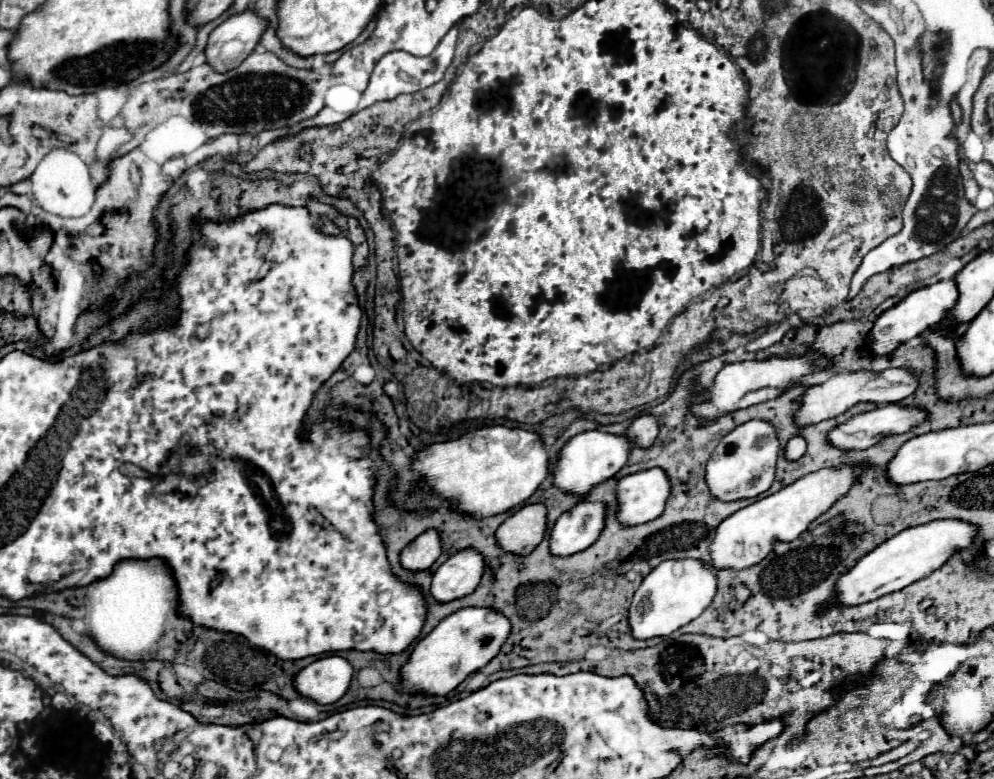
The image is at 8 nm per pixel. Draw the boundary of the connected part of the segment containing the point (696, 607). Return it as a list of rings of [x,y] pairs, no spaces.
[[[666,560],[656,566],[636,590],[628,610],[630,632],[636,640],[668,636],[680,626],[698,618],[702,610],[712,602],[714,594],[716,582],[712,568],[704,568],[698,560]]]

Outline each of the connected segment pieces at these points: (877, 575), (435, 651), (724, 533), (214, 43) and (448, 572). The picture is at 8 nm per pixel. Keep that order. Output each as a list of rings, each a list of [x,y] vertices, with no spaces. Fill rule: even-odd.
[[[934,520],[924,526],[906,528],[904,532],[896,534],[894,538],[880,544],[876,550],[866,554],[852,570],[844,572],[836,580],[836,586],[832,592],[832,602],[822,604],[818,614],[824,614],[826,610],[830,610],[834,606],[860,606],[860,604],[876,600],[884,594],[902,590],[904,586],[920,580],[922,576],[940,568],[958,548],[968,548],[974,540],[974,532],[976,532],[974,526],[960,522],[960,520]]]
[[[462,608],[448,618],[444,618],[430,634],[426,634],[410,652],[406,664],[400,666],[400,684],[396,686],[404,694],[422,694],[422,696],[446,696],[452,692],[468,674],[484,668],[498,652],[504,640],[510,634],[510,622],[500,612],[492,608]]]
[[[840,466],[840,468],[822,468],[818,472],[812,472],[794,484],[782,488],[776,494],[770,494],[766,498],[756,500],[754,504],[734,512],[728,516],[720,526],[716,528],[716,536],[710,542],[710,562],[712,568],[716,570],[744,570],[748,566],[754,566],[762,562],[770,550],[772,544],[778,542],[792,542],[796,540],[808,524],[824,514],[854,482],[854,476],[860,470],[852,470],[850,466]]]
[[[252,12],[230,16],[208,38],[204,48],[206,64],[210,64],[218,74],[234,70],[252,54],[264,30],[266,22]]]
[[[462,550],[450,556],[432,578],[430,594],[436,602],[452,602],[476,590],[484,570],[484,558],[476,550]]]

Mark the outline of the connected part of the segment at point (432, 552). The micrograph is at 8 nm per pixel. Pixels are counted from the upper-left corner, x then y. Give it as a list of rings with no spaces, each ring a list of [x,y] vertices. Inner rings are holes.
[[[428,530],[400,552],[400,564],[404,570],[420,572],[420,570],[428,570],[438,556],[440,556],[438,532]]]

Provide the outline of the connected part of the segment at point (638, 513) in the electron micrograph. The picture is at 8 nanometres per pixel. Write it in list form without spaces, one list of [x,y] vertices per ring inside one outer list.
[[[660,468],[624,476],[616,486],[614,516],[620,526],[640,526],[658,518],[670,494],[670,482]]]

